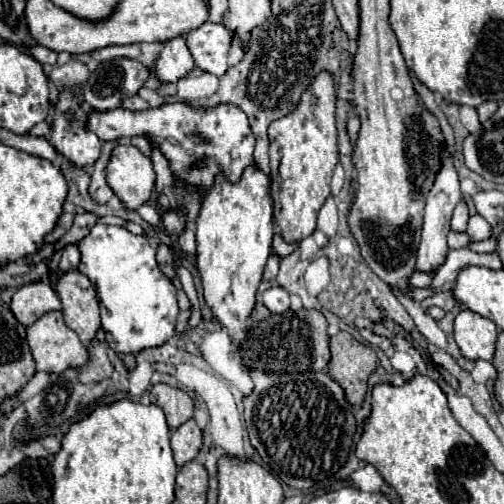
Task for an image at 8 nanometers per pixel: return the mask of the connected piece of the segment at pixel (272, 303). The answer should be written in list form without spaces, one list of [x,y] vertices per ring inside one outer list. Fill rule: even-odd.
[[[273,285],[271,289],[267,289],[261,301],[271,313],[285,313],[289,309],[289,293],[279,285]]]

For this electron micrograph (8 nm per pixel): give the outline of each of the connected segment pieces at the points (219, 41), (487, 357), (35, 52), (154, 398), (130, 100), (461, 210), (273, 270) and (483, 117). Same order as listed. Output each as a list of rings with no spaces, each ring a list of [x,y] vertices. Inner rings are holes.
[[[203,23],[195,31],[187,33],[187,47],[195,59],[195,65],[201,71],[223,77],[229,69],[227,53],[229,53],[231,33],[217,23]]]
[[[465,309],[455,317],[455,341],[463,357],[471,361],[491,361],[495,353],[497,327],[491,319]]]
[[[37,45],[37,47],[31,47],[29,53],[31,53],[39,63],[43,63],[43,65],[55,65],[55,63],[57,63],[57,53],[51,51],[51,49],[47,49],[47,47]]]
[[[159,383],[151,387],[151,403],[157,407],[165,407],[165,417],[167,417],[167,425],[171,431],[175,431],[179,425],[183,425],[185,421],[189,421],[193,417],[193,399],[171,385]]]
[[[133,95],[133,97],[125,97],[123,99],[123,107],[131,109],[131,111],[141,111],[141,109],[147,109],[149,103],[145,99],[141,99],[139,95]]]
[[[461,201],[461,203],[454,209],[451,219],[451,229],[453,229],[453,231],[465,231],[465,227],[467,227],[467,219],[469,219],[467,205]]]
[[[271,255],[269,261],[267,261],[267,267],[265,267],[265,273],[263,273],[263,279],[269,279],[273,281],[277,277],[277,271],[279,271],[279,263],[281,263],[281,257],[279,255]]]
[[[484,101],[478,108],[477,112],[481,123],[489,120],[497,111],[498,103],[496,101]]]

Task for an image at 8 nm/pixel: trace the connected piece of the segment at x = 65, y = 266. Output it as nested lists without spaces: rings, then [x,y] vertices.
[[[67,245],[61,253],[59,269],[63,273],[67,273],[67,271],[75,271],[77,267],[79,267],[79,249],[77,249],[77,245]]]

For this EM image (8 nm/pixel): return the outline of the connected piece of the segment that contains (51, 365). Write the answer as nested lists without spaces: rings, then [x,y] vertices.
[[[51,311],[27,327],[27,343],[31,347],[37,371],[63,373],[69,367],[83,367],[87,363],[87,349],[71,331],[61,311]]]

